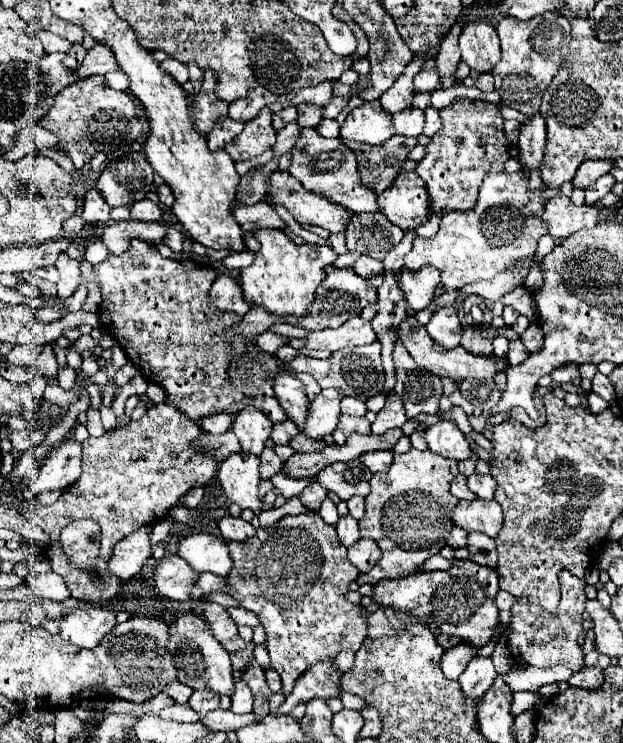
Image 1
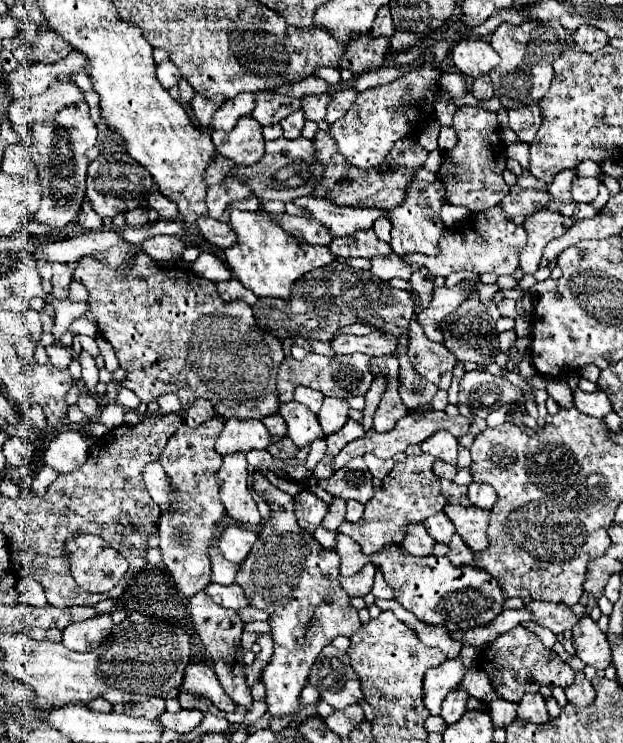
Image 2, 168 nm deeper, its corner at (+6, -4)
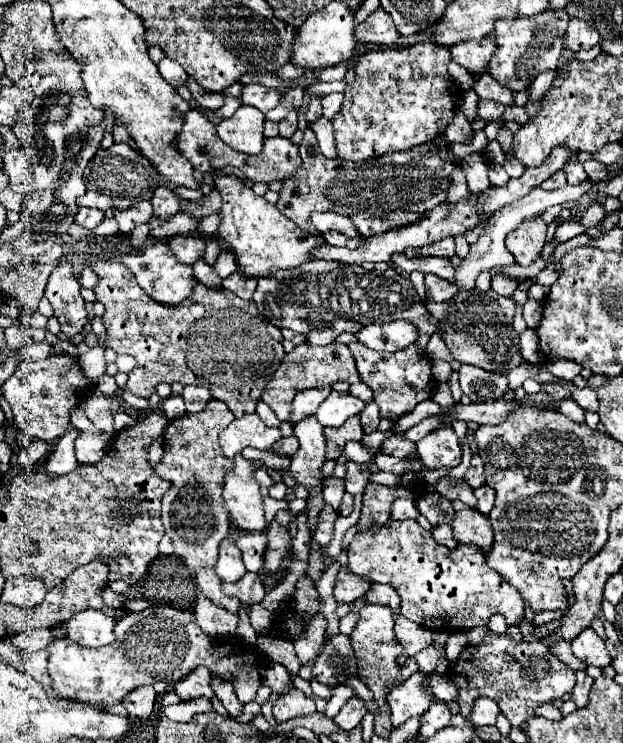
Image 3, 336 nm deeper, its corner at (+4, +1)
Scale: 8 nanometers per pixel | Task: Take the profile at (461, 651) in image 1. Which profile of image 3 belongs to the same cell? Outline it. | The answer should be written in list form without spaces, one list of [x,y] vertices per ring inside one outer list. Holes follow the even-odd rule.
[[[417,671],[407,679],[407,683],[395,687],[387,695],[387,705],[391,709],[391,721],[395,727],[403,725],[409,717],[421,717],[423,711],[435,701],[429,691],[429,677],[431,673]]]

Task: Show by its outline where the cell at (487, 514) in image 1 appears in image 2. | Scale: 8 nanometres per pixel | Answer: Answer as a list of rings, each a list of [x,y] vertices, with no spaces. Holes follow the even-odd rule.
[[[445,506],[443,512],[451,518],[451,522],[457,528],[457,534],[463,538],[463,542],[473,550],[481,552],[487,548],[487,524],[489,524],[489,512],[469,506]]]

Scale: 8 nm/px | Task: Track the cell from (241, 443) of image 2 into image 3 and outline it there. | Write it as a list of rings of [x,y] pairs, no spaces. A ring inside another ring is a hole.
[[[255,413],[245,415],[241,419],[233,419],[229,427],[225,427],[219,435],[219,443],[223,455],[235,457],[245,447],[253,449],[269,449],[275,441],[281,439],[281,431],[275,427],[267,427]]]

